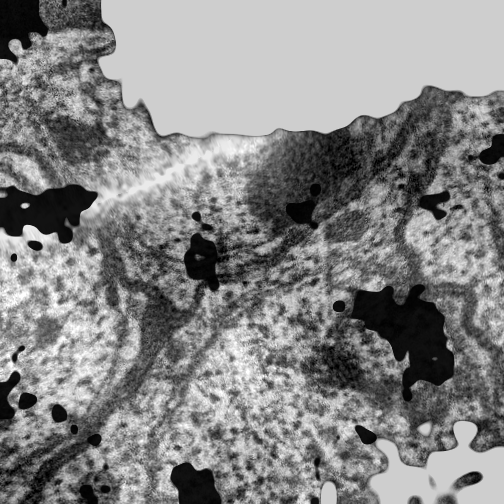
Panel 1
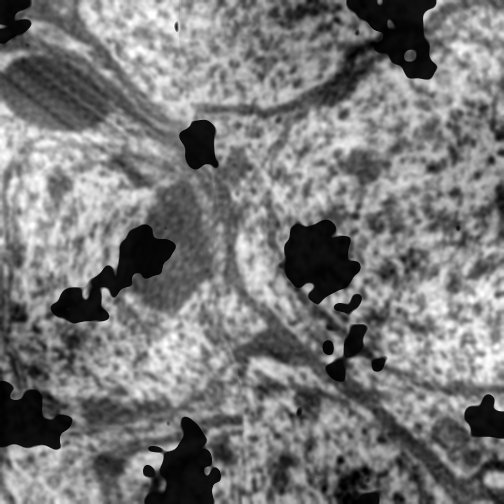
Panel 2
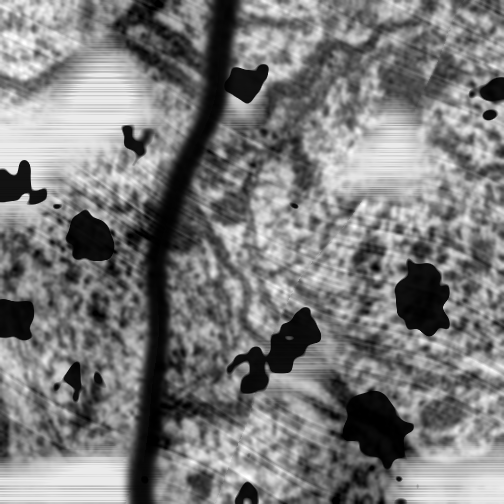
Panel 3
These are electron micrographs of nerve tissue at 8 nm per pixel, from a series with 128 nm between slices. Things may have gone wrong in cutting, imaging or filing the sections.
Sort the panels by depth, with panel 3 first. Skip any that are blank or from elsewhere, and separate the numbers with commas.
3, 1, 2

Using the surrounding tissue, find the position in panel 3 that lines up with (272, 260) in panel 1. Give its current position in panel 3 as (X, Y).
(222, 252)

